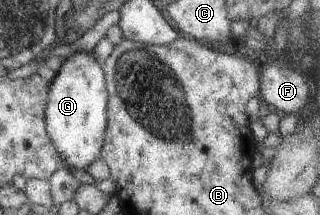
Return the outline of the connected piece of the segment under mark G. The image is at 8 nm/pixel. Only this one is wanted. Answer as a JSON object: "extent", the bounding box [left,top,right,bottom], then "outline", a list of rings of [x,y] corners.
{"extent":[45,51,107,170],"outline":[[[91,51],[66,57],[52,78],[45,106],[45,129],[66,168],[85,170],[98,158],[107,123],[107,92],[101,65]]]}

